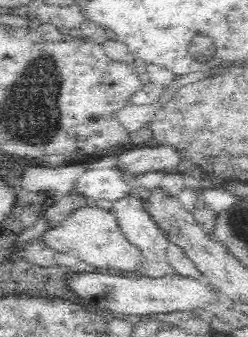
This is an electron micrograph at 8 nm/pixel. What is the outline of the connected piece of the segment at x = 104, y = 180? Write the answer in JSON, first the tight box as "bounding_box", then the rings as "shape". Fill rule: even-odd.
{"bounding_box":[75,165,131,202],"shape":[[[115,165],[107,169],[90,169],[84,172],[76,182],[75,191],[79,191],[92,202],[99,199],[116,201],[131,193],[131,180]]]}

